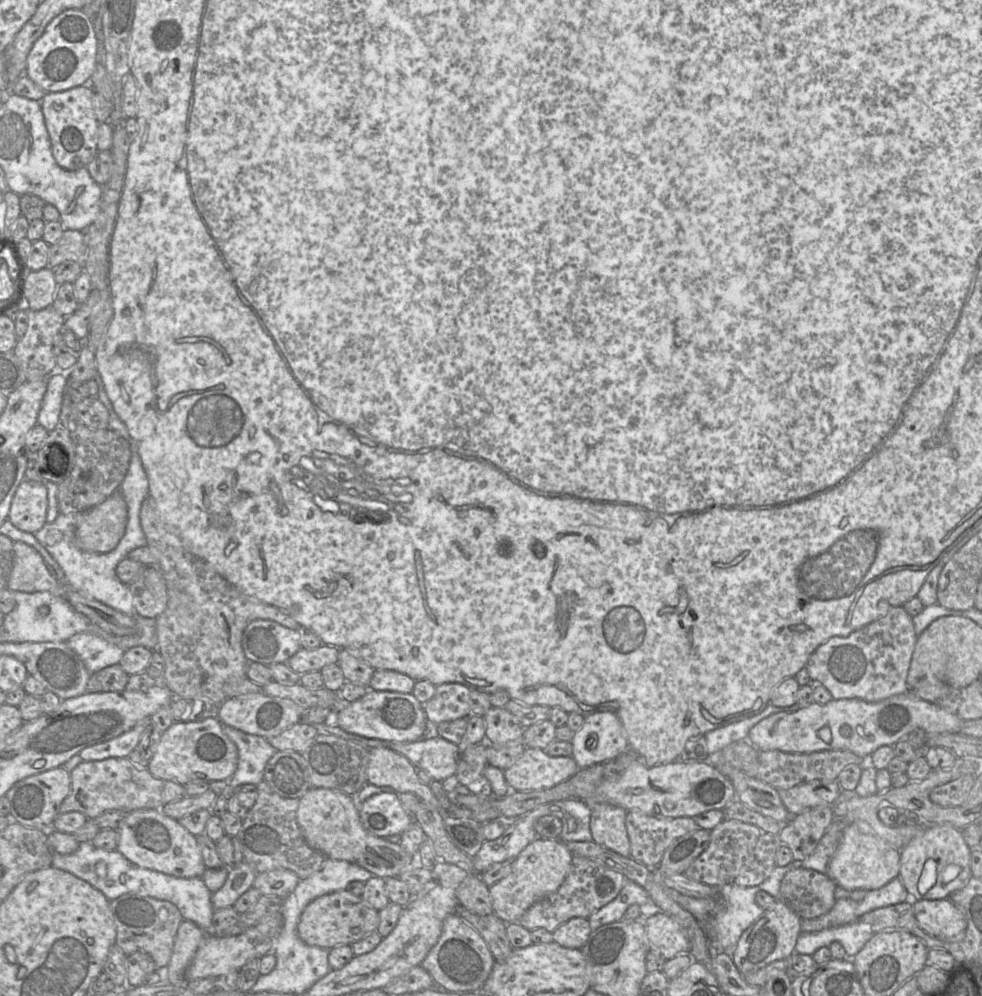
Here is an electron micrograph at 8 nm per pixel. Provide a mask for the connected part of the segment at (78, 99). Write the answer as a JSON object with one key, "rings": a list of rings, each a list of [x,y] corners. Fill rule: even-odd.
{"rings":[[[89,84],[65,91],[45,92],[40,101],[53,156],[65,170],[84,169],[98,152],[99,122],[93,108],[94,90]]]}

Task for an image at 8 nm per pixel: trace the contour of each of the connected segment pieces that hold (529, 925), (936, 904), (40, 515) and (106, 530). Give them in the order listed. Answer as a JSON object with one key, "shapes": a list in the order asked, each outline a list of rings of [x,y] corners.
{"shapes":[[[[574,855],[568,875],[553,893],[536,901],[519,919],[528,930],[545,928],[555,931],[571,918],[588,918],[601,907],[611,902],[619,894],[627,879],[622,873],[609,868],[604,862]]],[[[948,898],[917,900],[913,912],[919,927],[933,938],[956,942],[965,936],[966,918]]],[[[24,479],[13,497],[8,520],[19,530],[34,534],[46,524],[47,505],[45,482]]],[[[115,492],[92,509],[78,515],[76,544],[85,552],[108,553],[122,539],[127,520],[126,502],[120,492]]]]}

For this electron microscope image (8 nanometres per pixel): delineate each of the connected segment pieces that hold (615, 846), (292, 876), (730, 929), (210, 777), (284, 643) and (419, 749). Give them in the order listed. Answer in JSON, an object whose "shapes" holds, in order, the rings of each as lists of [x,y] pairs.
{"shapes":[[[[608,803],[591,805],[590,830],[593,841],[622,856],[630,856],[630,841],[626,828],[627,811]]],[[[275,869],[257,873],[253,887],[262,895],[285,898],[296,888],[300,878],[291,870]]],[[[792,861],[786,866],[776,866],[771,875],[758,886],[742,887],[726,884],[713,886],[718,889],[718,895],[706,898],[695,898],[665,887],[665,892],[683,909],[689,911],[699,922],[709,938],[714,951],[723,951],[732,957],[742,933],[756,922],[763,914],[764,909],[757,905],[755,896],[759,891],[765,891],[774,898],[780,897],[780,884],[783,877],[791,870],[802,867],[803,861]]],[[[218,718],[202,721],[174,722],[161,735],[155,753],[148,763],[149,772],[163,781],[185,785],[193,781],[218,781],[231,779],[238,765],[235,743],[224,733]]],[[[256,619],[242,635],[242,648],[249,662],[264,665],[285,663],[300,648],[299,633],[273,620]]],[[[439,735],[414,742],[384,740],[382,747],[405,756],[416,769],[425,770],[433,780],[442,782],[456,774],[460,746]]]]}

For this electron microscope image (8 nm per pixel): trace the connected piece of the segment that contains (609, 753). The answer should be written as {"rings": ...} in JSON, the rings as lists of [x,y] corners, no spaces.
{"rings":[[[610,711],[585,716],[571,743],[572,757],[580,769],[612,760],[629,748],[620,719]]]}

